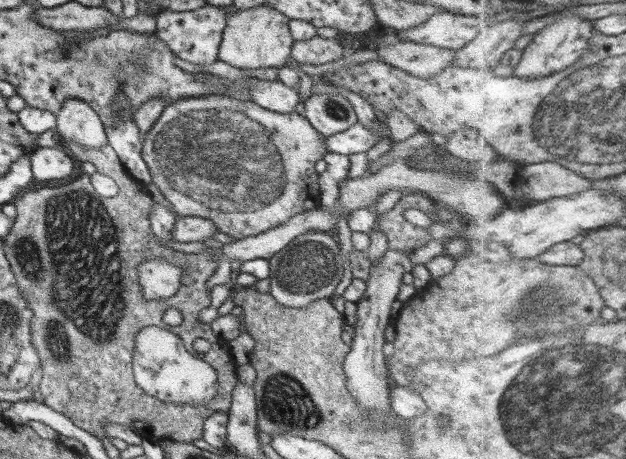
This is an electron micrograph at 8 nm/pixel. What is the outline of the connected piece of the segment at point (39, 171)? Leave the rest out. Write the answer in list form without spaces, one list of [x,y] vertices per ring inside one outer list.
[[[37,147],[30,160],[34,179],[38,182],[65,179],[75,169],[68,152],[54,147]]]

